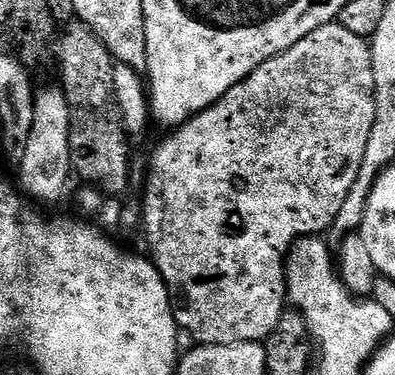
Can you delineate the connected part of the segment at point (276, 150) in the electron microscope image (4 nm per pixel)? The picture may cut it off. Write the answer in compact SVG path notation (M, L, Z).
M335 20L316 28L316 32L308 32L304 40L292 44L292 48L260 64L243 82L236 83L219 102L212 103L207 110L195 114L167 133L170 135L155 148L154 155L150 158L150 179L146 182L146 195L142 198L142 206L140 205L140 222L143 227L146 225L149 257L176 299L174 319L185 333L187 330L195 338L195 343L204 346L223 346L237 342L265 343L272 328L276 328L288 302L285 257L298 239L321 235L321 230L329 231L333 227L340 207L344 205L344 200L348 200L348 192L352 192L352 184L356 184L356 176L360 176L360 164L364 164L364 152L368 149L368 135L372 132L374 121L376 79L372 77L370 43L367 39L348 32L348 28Z

